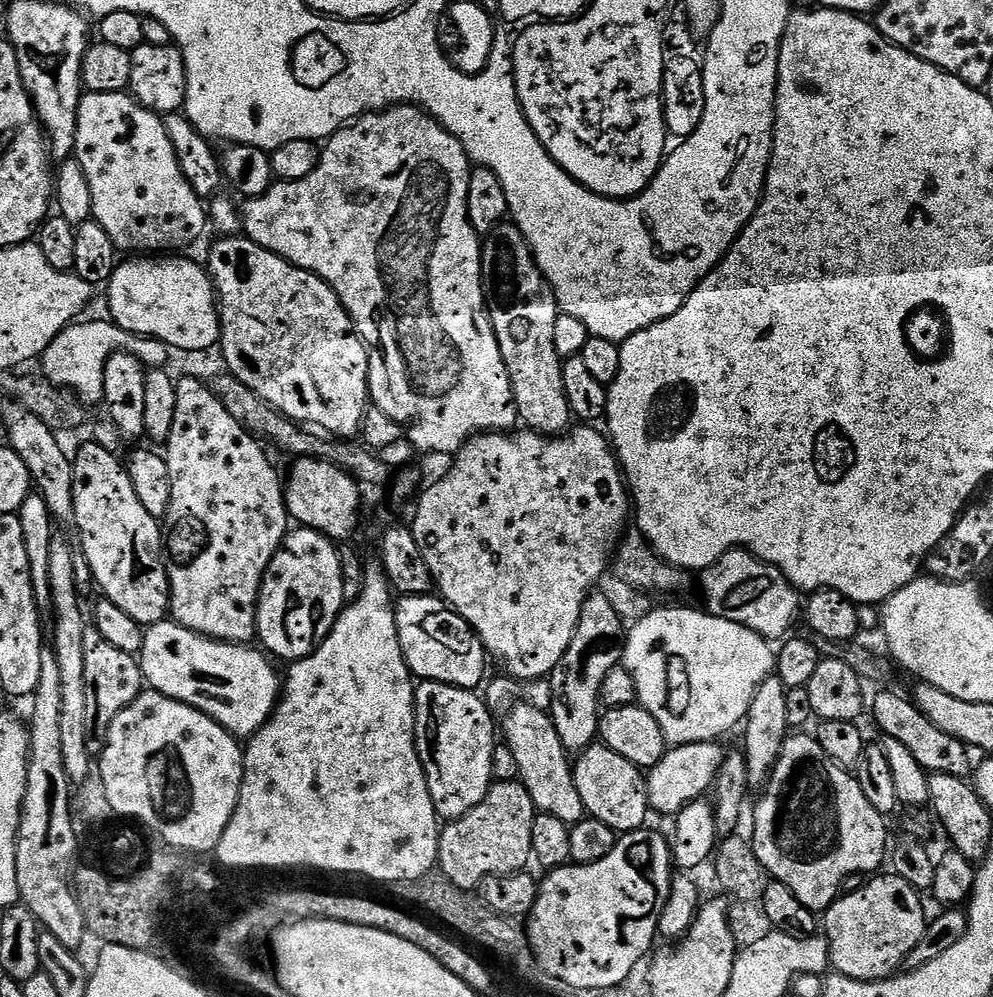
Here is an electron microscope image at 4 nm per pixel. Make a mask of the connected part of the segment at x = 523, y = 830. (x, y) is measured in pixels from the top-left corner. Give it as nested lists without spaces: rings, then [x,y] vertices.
[[[511,780],[505,784],[496,782],[488,789],[486,798],[474,806],[460,820],[453,820],[443,825],[440,834],[440,858],[438,868],[442,875],[454,886],[465,890],[479,889],[480,883],[488,876],[505,876],[529,867],[533,859],[532,831],[534,818],[538,815],[530,794],[523,784]]]

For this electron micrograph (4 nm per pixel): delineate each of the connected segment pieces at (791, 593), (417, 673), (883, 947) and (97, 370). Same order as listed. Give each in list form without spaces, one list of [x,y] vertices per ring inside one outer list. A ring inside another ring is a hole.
[[[734,548],[718,558],[718,562],[699,573],[698,579],[700,592],[704,595],[703,607],[710,615],[738,622],[762,634],[770,642],[783,641],[792,632],[796,615],[799,612],[801,615],[802,596],[796,585],[789,582],[782,570],[759,560],[754,553],[743,548]]]
[[[403,595],[396,604],[399,644],[408,669],[419,681],[436,681],[468,691],[485,683],[490,657],[481,639],[464,618],[449,608],[434,610],[433,595]],[[484,680],[484,681],[483,681]]]
[[[887,874],[887,875],[888,876],[877,875],[875,878],[872,878],[872,879],[877,878],[877,880],[872,880],[869,882],[869,884],[864,884],[861,886],[861,888],[854,889],[853,892],[845,891],[843,893],[843,895],[841,895],[839,898],[837,898],[837,900],[833,904],[831,904],[830,907],[828,909],[826,909],[826,911],[823,913],[823,916],[822,916],[822,935],[825,937],[825,939],[828,940],[829,962],[831,964],[831,967],[833,969],[835,969],[835,971],[837,973],[839,973],[839,975],[845,976],[846,978],[850,978],[851,980],[887,980],[888,977],[897,975],[897,973],[899,973],[901,971],[901,969],[904,968],[904,960],[910,954],[910,950],[914,950],[914,946],[918,946],[918,942],[922,942],[922,934],[924,933],[924,929],[926,927],[926,915],[924,916],[924,904],[922,901],[920,901],[920,900],[923,900],[921,893],[917,892],[915,888],[912,888],[910,886],[910,882],[906,882],[903,878],[901,878],[901,876],[898,876],[895,874]]]
[[[108,318],[83,320],[69,324],[52,339],[42,357],[42,363],[44,363],[42,374],[51,384],[67,388],[84,405],[100,406],[104,402],[106,362],[115,352],[125,351],[129,347],[130,333],[122,330]]]

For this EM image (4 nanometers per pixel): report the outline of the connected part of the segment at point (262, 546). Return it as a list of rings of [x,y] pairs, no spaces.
[[[176,380],[176,405],[174,406],[174,426],[170,426],[170,434],[166,441],[166,459],[170,466],[170,506],[168,514],[164,517],[162,524],[166,529],[166,556],[168,566],[168,581],[172,591],[172,602],[170,605],[171,619],[183,628],[194,630],[198,634],[210,637],[211,640],[224,640],[228,644],[251,645],[257,639],[256,634],[256,603],[260,597],[260,587],[264,581],[266,570],[274,558],[274,554],[280,548],[284,537],[290,531],[290,517],[287,510],[287,502],[284,501],[285,485],[276,473],[274,465],[268,461],[264,453],[265,445],[253,433],[249,432],[243,424],[236,421],[222,406],[220,399],[212,393],[211,387],[200,380]]]

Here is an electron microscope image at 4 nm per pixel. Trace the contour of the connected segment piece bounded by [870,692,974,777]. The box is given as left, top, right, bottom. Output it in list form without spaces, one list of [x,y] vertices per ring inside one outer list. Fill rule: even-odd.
[[[880,692],[876,696],[876,701],[871,701],[870,716],[876,719],[876,724],[881,728],[881,733],[890,738],[898,738],[902,746],[910,749],[910,754],[918,758],[920,765],[929,772],[941,772],[951,776],[967,777],[973,771],[974,764],[968,761],[969,749],[960,740],[950,738],[938,726],[934,726],[916,709],[915,703],[911,699],[903,700],[900,696],[895,696],[892,692]]]

